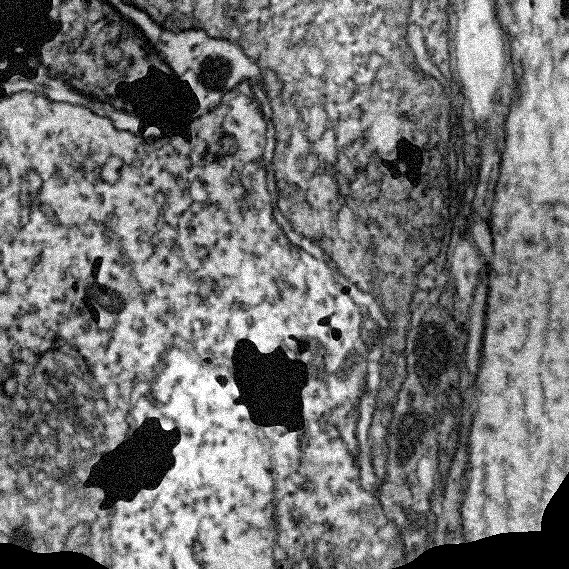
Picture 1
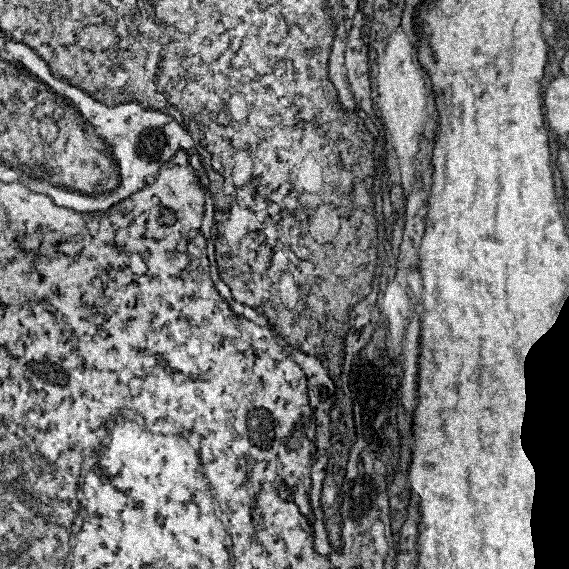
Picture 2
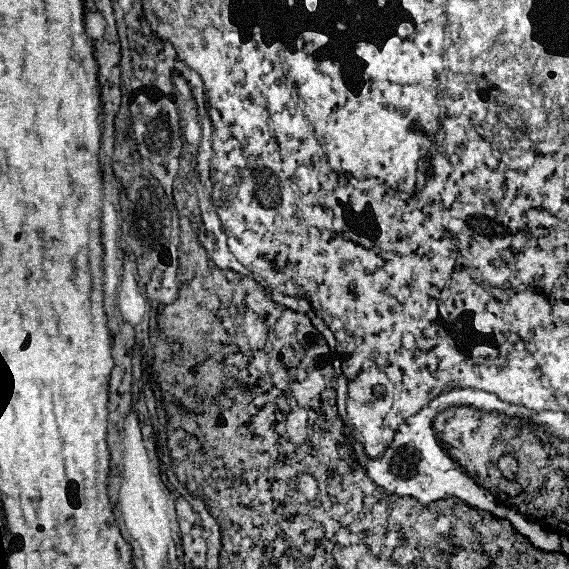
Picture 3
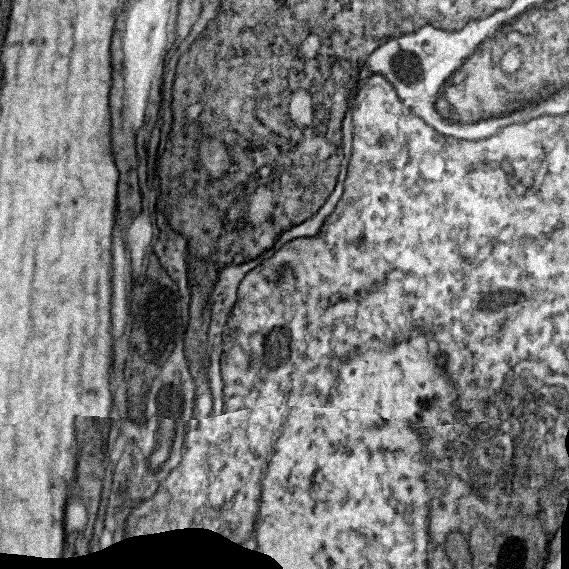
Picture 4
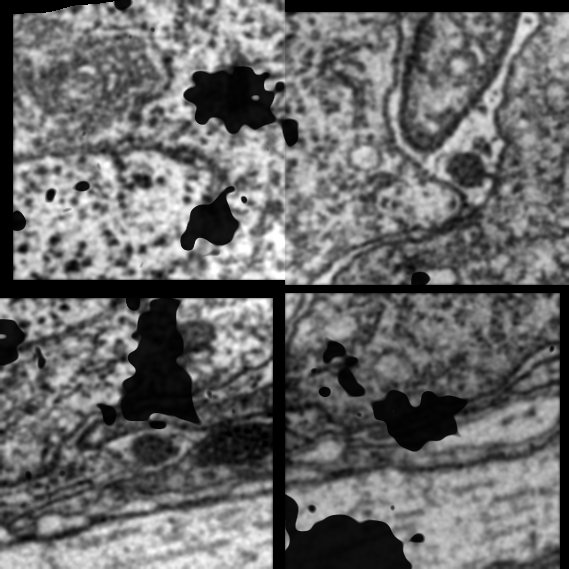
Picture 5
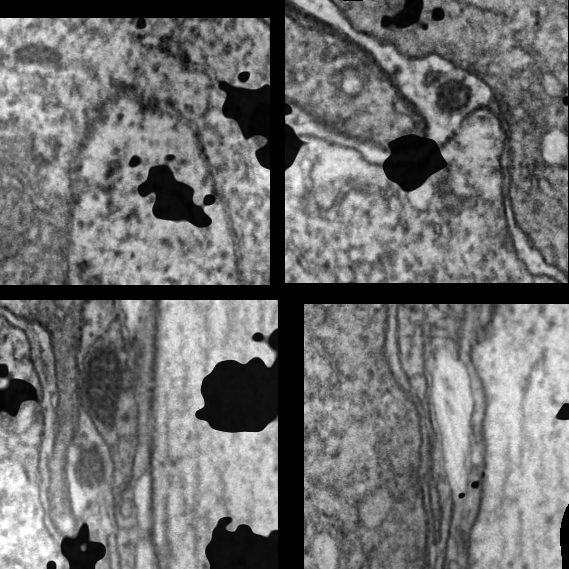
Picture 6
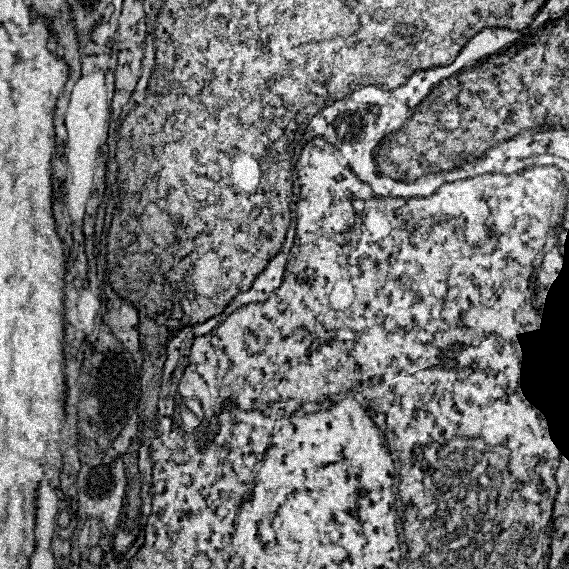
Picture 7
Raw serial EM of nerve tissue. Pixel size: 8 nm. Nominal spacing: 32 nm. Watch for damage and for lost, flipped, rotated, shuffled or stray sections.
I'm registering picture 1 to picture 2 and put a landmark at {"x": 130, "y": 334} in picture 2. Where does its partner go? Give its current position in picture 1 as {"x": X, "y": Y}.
{"x": 186, "y": 260}

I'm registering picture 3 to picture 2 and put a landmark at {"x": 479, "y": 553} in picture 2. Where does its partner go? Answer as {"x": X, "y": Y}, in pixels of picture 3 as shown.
{"x": 22, "y": 66}

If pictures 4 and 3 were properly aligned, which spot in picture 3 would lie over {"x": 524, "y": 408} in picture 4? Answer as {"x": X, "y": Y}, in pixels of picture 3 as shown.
{"x": 512, "y": 120}

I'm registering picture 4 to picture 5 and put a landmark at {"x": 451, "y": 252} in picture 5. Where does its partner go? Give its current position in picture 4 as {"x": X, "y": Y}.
{"x": 326, "y": 92}

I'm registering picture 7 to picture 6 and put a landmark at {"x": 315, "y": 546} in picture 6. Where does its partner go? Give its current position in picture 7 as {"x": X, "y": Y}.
{"x": 217, "y": 267}

